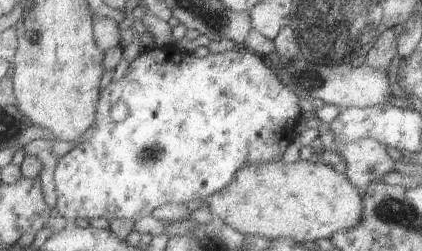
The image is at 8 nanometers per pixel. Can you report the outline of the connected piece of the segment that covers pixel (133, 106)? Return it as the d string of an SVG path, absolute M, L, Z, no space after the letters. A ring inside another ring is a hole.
M174 46L155 47L153 50L143 50L142 54L130 62L126 74L118 77L118 82L110 82L102 90L101 102L98 102L97 126L92 137L82 144L77 143L73 150L65 156L59 158L55 169L53 180L57 191L57 207L60 217L65 217L69 223L73 223L78 218L80 220L92 220L92 218L105 218L107 221L115 219L127 219L138 221L146 216L152 215L157 207L169 203L188 203L191 201L201 201L204 203L208 198L219 191L222 191L232 178L245 165L253 163L270 163L282 161L283 154L292 142L294 129L301 122L300 100L290 91L276 76L272 66L267 59L245 49L242 46L235 46L233 50L211 54L205 58L196 58L192 53L180 51ZM121 102L128 108L129 114L122 122L115 122L110 117L110 112L114 104Z

